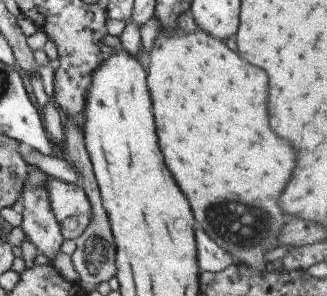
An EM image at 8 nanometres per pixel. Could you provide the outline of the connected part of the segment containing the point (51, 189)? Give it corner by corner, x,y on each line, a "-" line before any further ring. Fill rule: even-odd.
47,176
48,201
58,222
62,238
76,239
90,223
91,207
79,184

